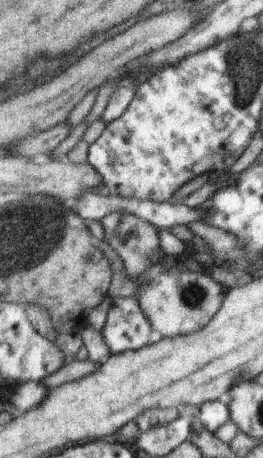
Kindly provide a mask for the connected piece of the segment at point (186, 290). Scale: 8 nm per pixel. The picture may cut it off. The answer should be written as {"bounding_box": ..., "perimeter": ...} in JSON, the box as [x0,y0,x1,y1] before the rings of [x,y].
{"bounding_box":[136,254,225,337],"perimeter":[[[163,254],[161,260],[158,263],[155,263],[152,265],[151,263],[148,264],[146,267],[146,270],[143,272],[141,277],[137,278],[138,280],[144,281],[145,284],[140,288],[136,296],[139,298],[140,301],[140,306],[141,306],[141,311],[148,317],[148,320],[151,322],[151,328],[152,330],[158,330],[160,334],[163,334],[164,337],[175,337],[178,335],[187,335],[190,333],[195,333],[200,330],[202,330],[204,327],[207,326],[208,323],[211,322],[212,319],[215,318],[216,314],[221,310],[223,304],[224,304],[224,287],[225,286],[220,286],[220,283],[217,283],[212,277],[208,276],[208,274],[204,273],[191,273],[186,270],[183,270],[182,264],[180,266],[180,269],[170,269],[170,271],[165,271],[162,268],[162,260],[165,254]]]}

